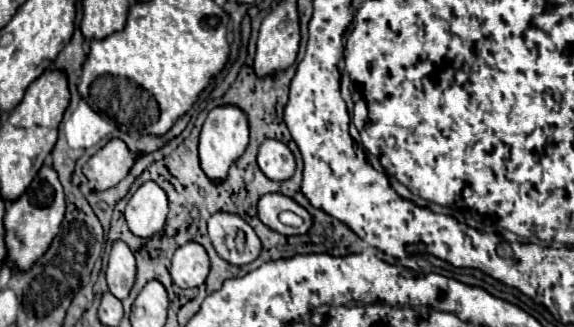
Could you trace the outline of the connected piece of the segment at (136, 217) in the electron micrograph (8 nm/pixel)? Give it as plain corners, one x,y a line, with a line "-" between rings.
145,182
129,198
125,220
135,236
151,238
163,230
167,212
169,212
167,194
155,182

